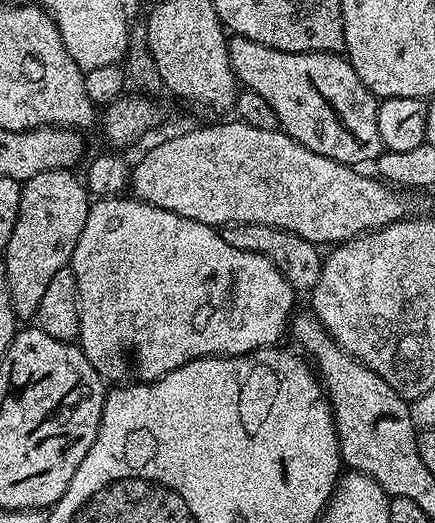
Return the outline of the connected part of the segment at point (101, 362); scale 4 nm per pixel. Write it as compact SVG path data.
M99 197L89 209L89 217L85 221L85 229L81 229L79 247L73 249L70 261L71 272L77 277L77 293L79 294L79 337L78 346L83 348L85 357L97 369L97 373L111 385L128 383L152 383L165 373L177 369L194 359L203 359L206 355L244 355L259 347L269 347L280 342L289 327L289 320L296 310L297 292L289 285L287 278L269 261L269 257L258 255L252 251L233 249L229 241L216 228L193 221L189 217L181 217L177 213L169 213L160 207L144 203L134 197Z

